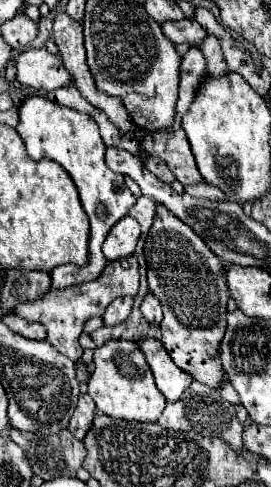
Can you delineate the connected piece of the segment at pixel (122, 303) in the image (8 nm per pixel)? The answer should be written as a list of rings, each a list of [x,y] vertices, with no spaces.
[[[117,298],[117,300],[113,300],[107,306],[105,314],[101,316],[103,322],[105,322],[105,326],[115,326],[115,324],[123,322],[129,316],[131,306],[133,306],[133,298]]]

